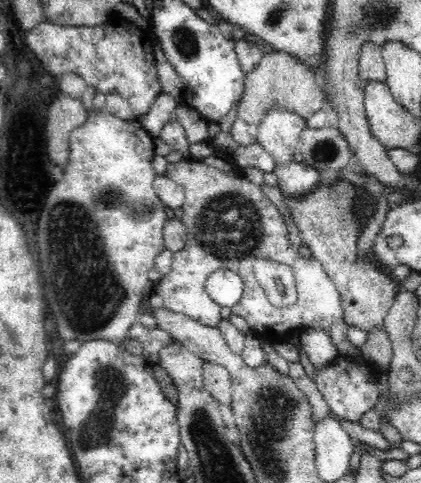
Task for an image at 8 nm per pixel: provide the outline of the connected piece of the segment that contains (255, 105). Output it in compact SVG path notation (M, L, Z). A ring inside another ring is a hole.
M274 51L264 55L258 67L246 75L246 91L242 105L238 107L238 117L242 117L246 125L258 125L262 121L262 113L272 107L272 103L288 111L296 111L296 115L300 115L304 121L314 117L314 113L320 109L328 109L326 91L320 77L316 75L316 69L288 51Z

